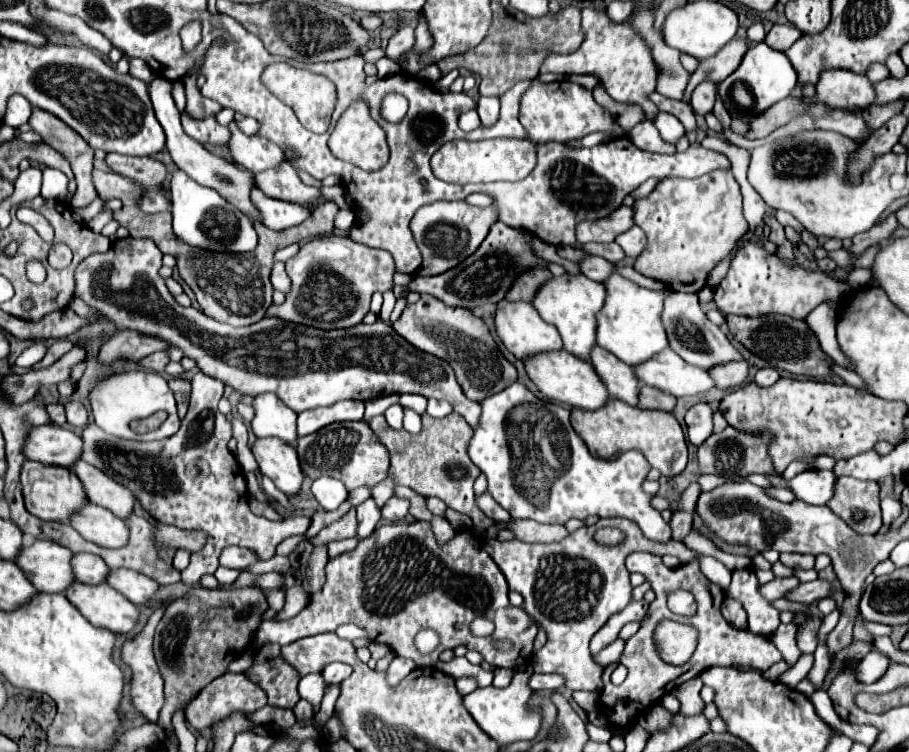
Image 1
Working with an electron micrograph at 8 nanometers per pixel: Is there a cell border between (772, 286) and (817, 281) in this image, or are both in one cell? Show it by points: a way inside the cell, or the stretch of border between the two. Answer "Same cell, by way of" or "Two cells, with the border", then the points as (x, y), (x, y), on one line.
Same cell, by way of (795, 289)

